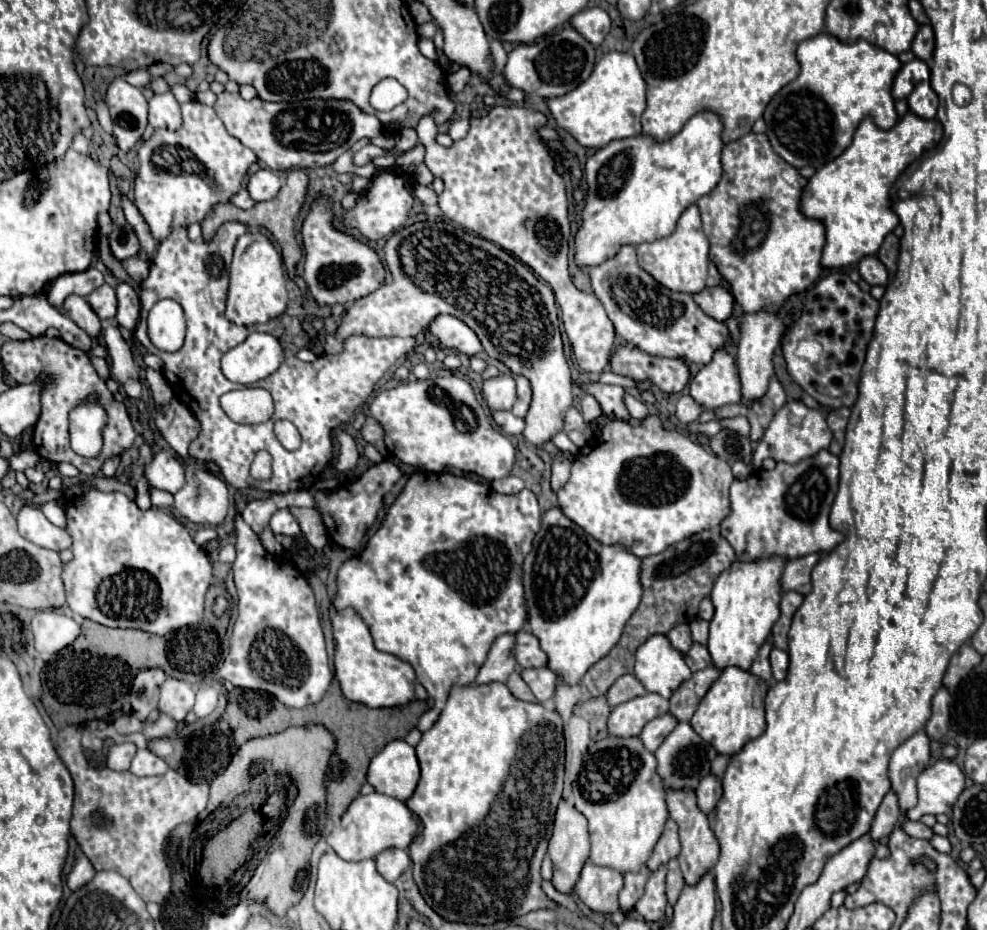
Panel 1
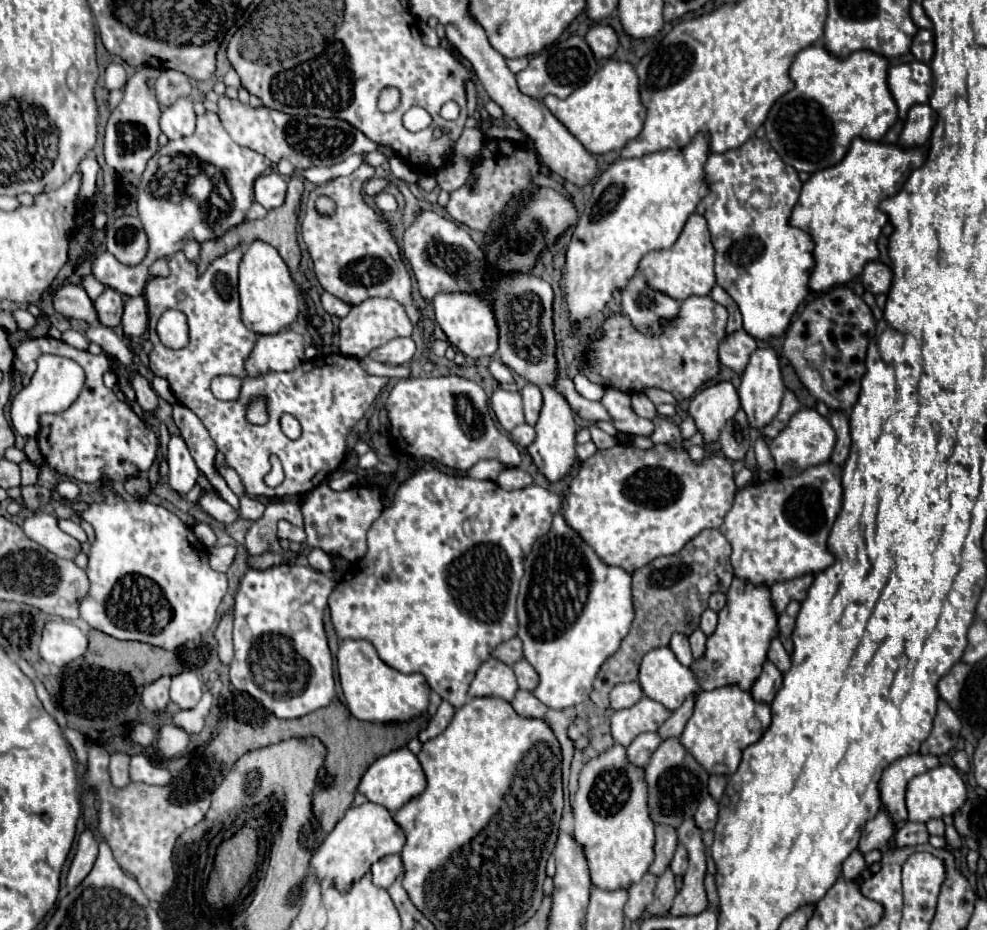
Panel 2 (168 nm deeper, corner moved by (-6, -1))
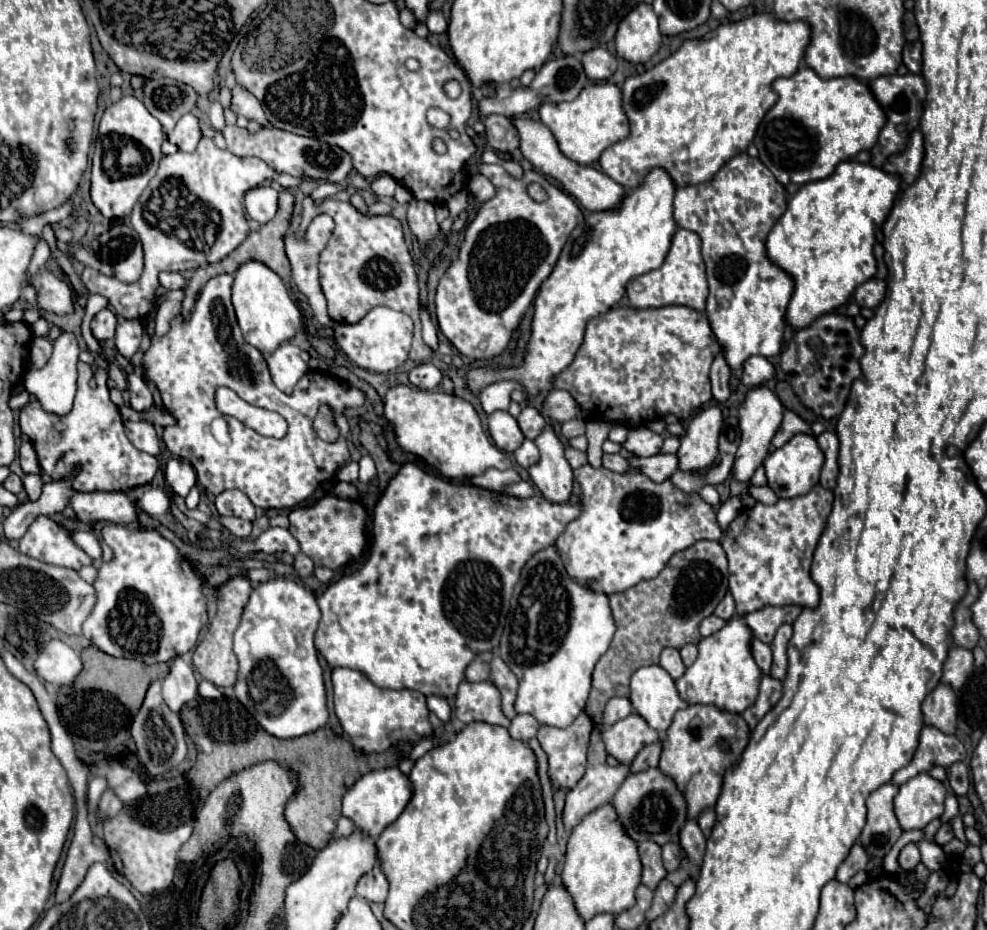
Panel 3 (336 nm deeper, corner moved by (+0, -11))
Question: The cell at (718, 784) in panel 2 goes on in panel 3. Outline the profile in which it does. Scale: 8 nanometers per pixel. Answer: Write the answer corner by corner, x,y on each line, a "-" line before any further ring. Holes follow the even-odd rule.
705,809
705,811
699,815
697,823
699,823
703,835
709,837
709,833
711,833
711,829
713,829
713,823
715,823
715,811
713,811
713,809

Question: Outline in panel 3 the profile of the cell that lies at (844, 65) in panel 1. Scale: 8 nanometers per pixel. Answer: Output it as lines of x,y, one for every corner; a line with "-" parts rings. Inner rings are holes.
801,67
791,77
775,79
771,87
779,95
779,99
763,117
753,143
759,149
761,163
777,177
777,181
781,181
781,185
803,185
829,177
841,161
855,157
859,151
871,149
877,143
879,131
885,125
885,115
877,105
871,89
855,77
821,79
813,69

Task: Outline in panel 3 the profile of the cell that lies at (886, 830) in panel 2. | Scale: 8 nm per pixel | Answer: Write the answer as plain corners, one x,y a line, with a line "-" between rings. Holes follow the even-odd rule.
855,843
855,845
851,847
847,859
839,865
839,869
837,869
837,877
835,877
835,879
841,881
841,883
847,883
847,881
857,873
857,871
865,869
867,863
869,863
867,851
865,851
859,843

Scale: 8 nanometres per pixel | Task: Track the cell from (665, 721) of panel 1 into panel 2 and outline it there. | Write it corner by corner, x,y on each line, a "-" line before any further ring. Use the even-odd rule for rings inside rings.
643,733
639,735
629,747
627,747
627,755
629,755
629,761
635,763
635,765
647,765
647,759
651,759
651,755
655,753
655,749
659,747
663,739
659,739
659,733

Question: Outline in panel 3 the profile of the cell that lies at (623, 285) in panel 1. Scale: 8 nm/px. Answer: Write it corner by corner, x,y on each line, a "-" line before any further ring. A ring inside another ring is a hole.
749,357
743,365
743,377
741,383
747,387
757,387
767,383
775,375
775,367
765,357

